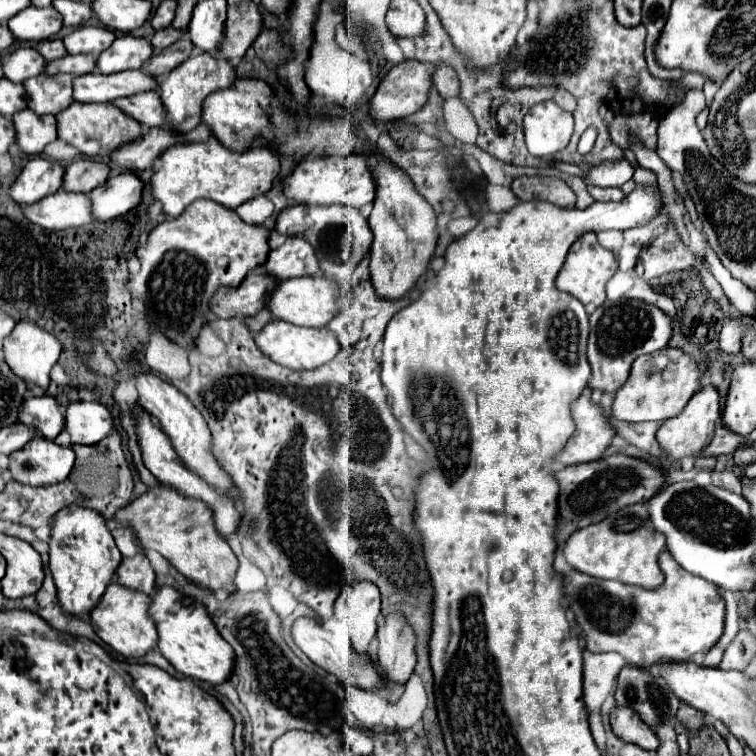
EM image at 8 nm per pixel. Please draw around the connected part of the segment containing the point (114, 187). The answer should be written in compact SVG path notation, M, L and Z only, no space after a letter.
M126 172L110 178L106 184L94 188L90 198L92 218L98 222L106 222L126 214L128 210L136 208L142 198L142 182L136 174Z

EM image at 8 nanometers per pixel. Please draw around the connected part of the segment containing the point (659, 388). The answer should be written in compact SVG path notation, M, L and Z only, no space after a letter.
M662 348L654 354L644 354L634 360L630 378L616 392L612 404L612 416L626 422L644 422L644 420L670 420L678 416L686 402L696 394L702 382L702 370L694 358L680 348Z

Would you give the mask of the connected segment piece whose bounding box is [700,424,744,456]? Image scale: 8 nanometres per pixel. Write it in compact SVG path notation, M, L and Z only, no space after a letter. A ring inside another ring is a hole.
M716 426L716 432L714 432L714 438L712 442L706 446L706 450L702 450L700 456L720 456L720 454L730 454L734 452L740 444L742 444L742 436L726 430L724 426Z

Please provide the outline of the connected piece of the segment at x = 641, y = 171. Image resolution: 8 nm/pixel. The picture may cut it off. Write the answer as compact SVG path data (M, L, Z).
M640 164L634 168L634 182L636 184L650 184L650 186L657 186L657 177L652 170L642 168Z

